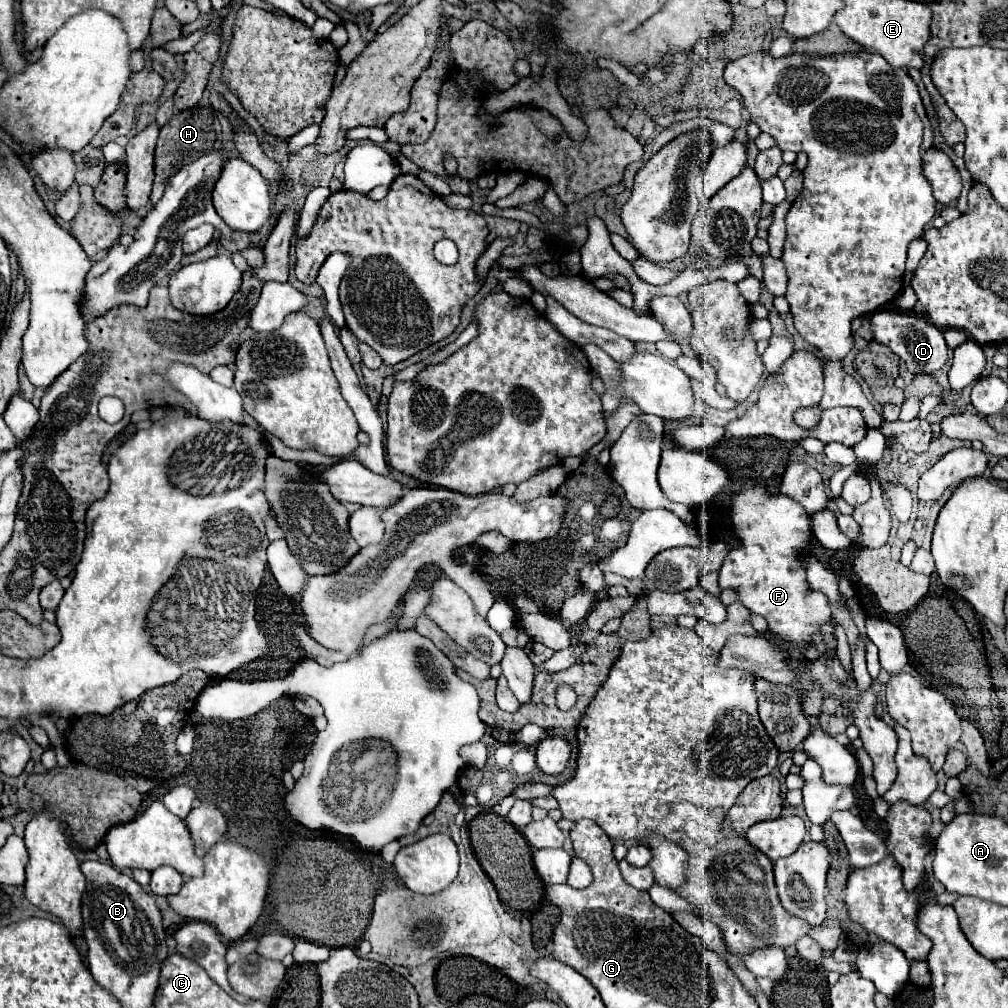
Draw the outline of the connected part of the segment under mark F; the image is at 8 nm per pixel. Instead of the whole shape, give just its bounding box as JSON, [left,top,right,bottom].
[719,488,831,668]

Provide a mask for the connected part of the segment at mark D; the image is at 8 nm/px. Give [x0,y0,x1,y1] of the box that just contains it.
[871,312,949,376]

